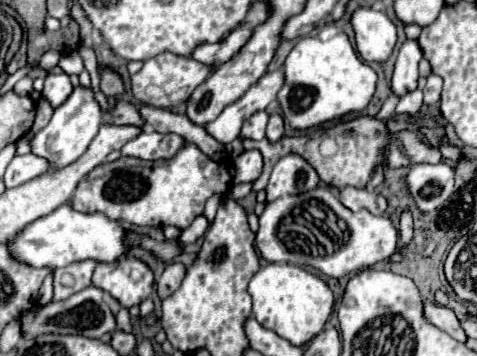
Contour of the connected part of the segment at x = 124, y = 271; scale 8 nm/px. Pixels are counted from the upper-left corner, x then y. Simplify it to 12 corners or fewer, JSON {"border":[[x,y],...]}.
{"border":[[142,259],[98,263],[96,287],[132,307],[150,297],[154,275]]}

